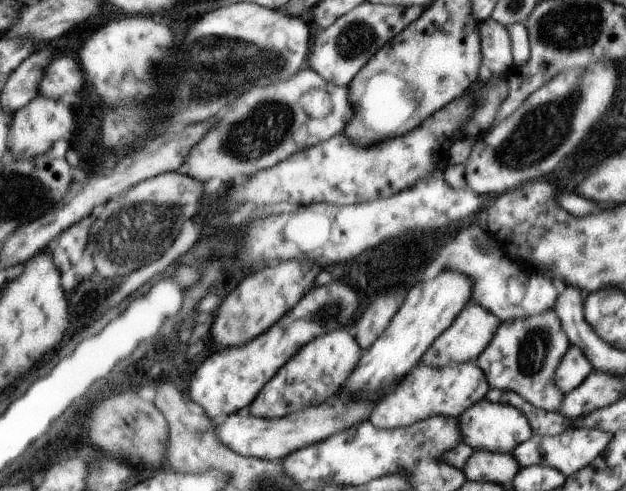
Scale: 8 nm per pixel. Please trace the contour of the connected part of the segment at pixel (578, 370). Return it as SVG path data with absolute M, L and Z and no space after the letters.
M571 345L554 373L554 383L563 393L575 390L593 372L593 362L578 346Z

